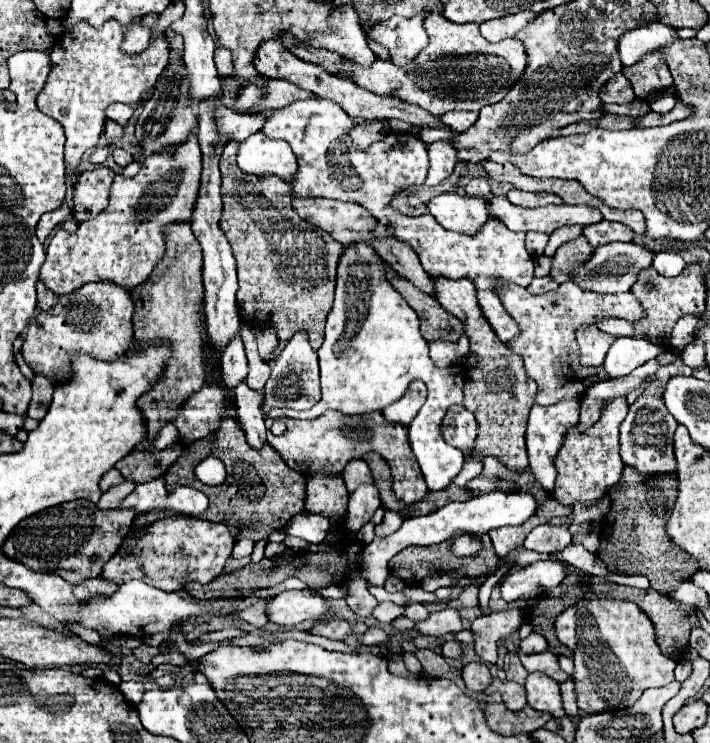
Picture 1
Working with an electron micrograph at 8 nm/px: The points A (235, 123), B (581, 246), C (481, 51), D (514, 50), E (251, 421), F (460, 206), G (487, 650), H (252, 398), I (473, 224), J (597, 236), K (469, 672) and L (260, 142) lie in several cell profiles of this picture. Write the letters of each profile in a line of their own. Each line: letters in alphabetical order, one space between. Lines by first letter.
A
B
C D
E H
F I
G
J
K
L

